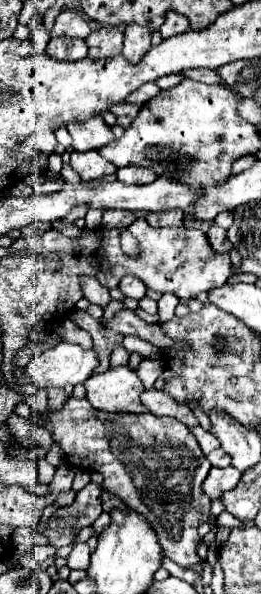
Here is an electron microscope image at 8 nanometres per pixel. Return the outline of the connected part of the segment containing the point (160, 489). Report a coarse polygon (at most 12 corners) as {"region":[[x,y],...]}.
{"region":[[69,398],[31,422],[203,562],[211,464],[185,424]]}

